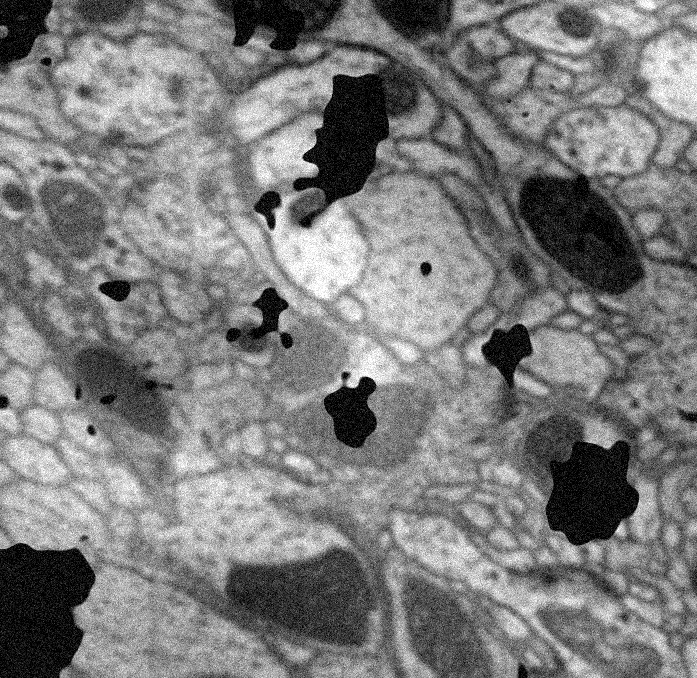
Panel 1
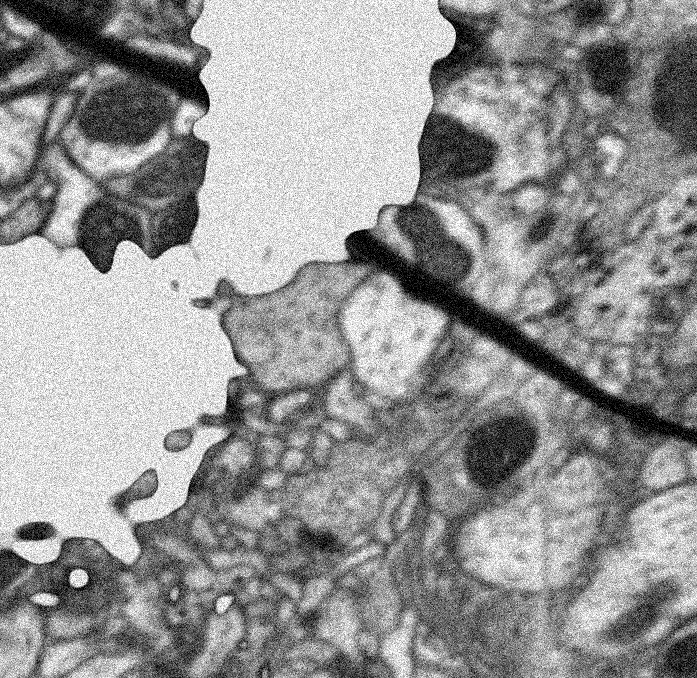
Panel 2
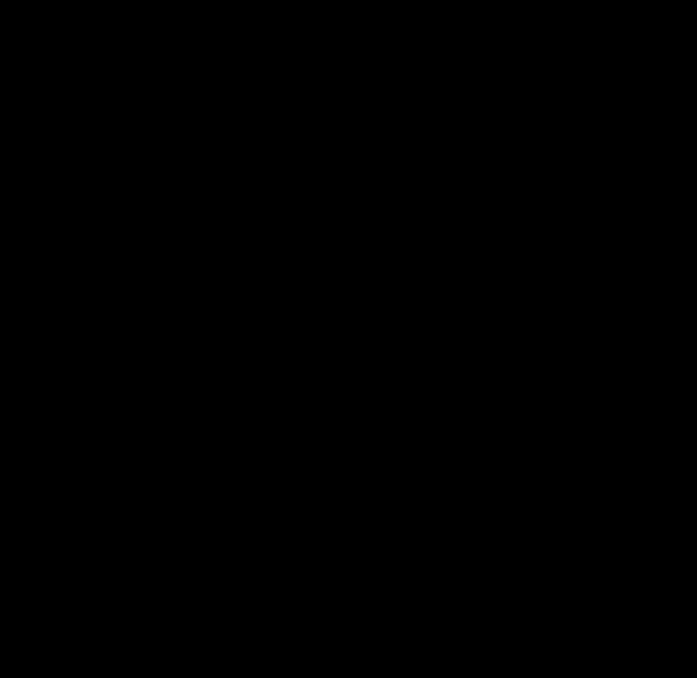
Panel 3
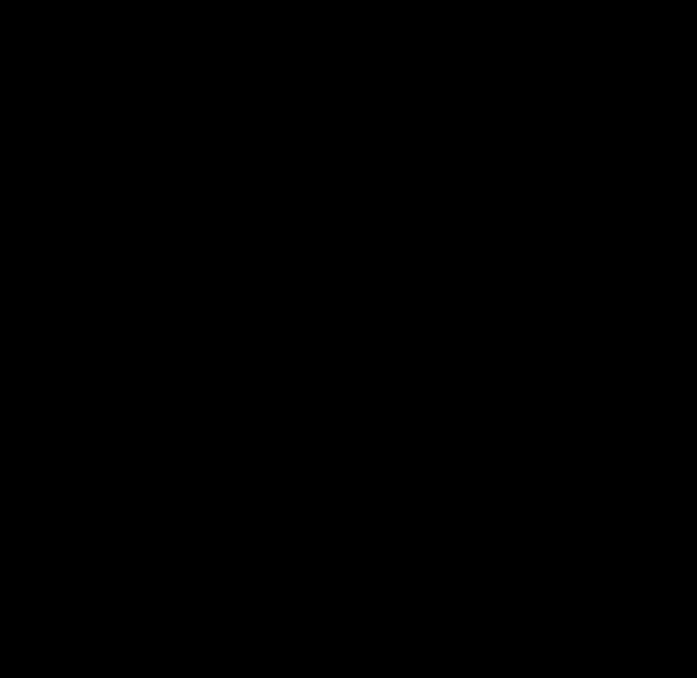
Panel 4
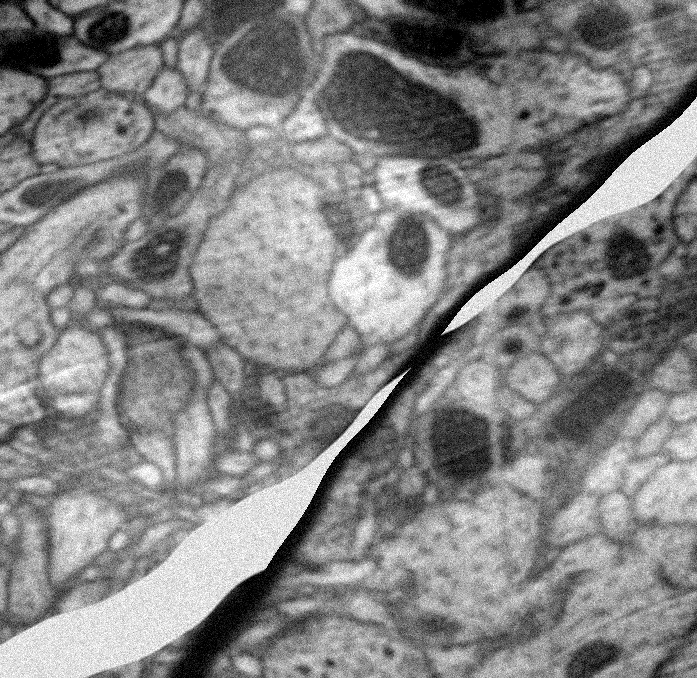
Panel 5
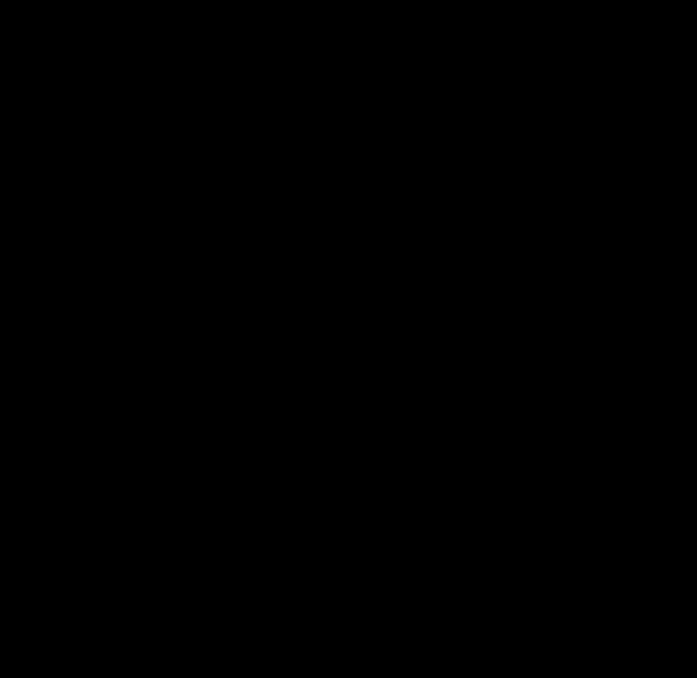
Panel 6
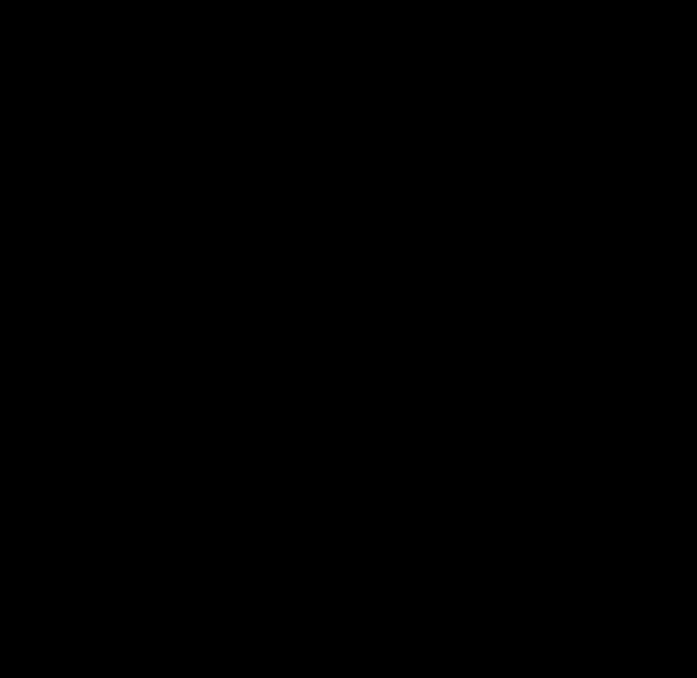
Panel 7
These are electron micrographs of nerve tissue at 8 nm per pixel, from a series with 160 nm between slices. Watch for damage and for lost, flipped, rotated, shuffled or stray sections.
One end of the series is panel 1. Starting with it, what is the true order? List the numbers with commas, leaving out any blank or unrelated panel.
1, 5, 2

